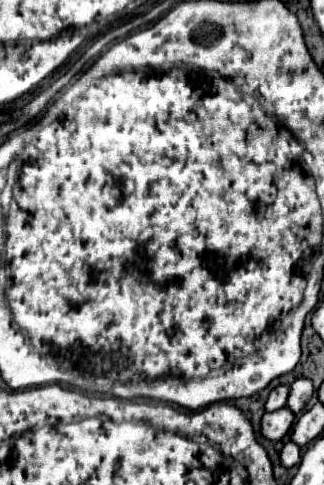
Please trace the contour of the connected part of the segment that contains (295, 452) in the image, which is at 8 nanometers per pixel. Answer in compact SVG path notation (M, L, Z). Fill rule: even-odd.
M288 442L288 444L282 448L282 452L280 452L280 460L282 460L282 464L284 464L286 468L296 466L296 464L300 462L300 448L298 448L294 442Z

